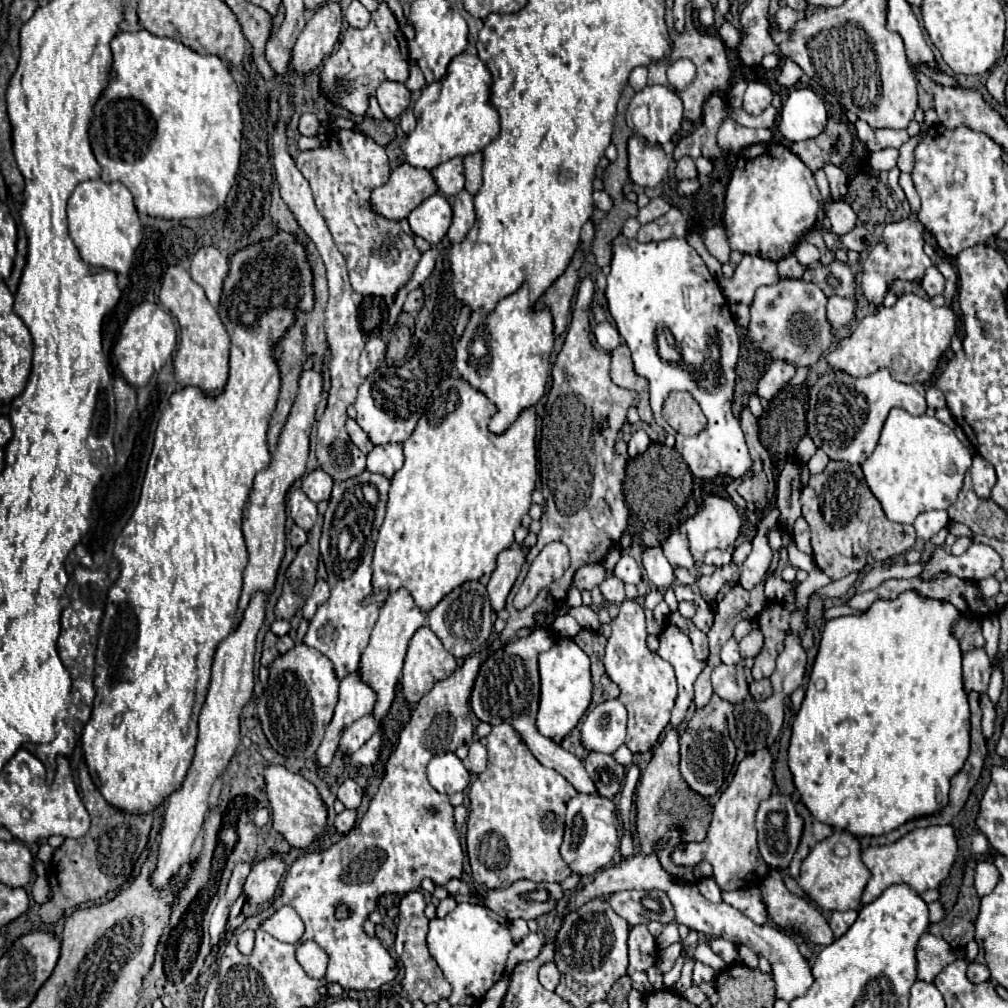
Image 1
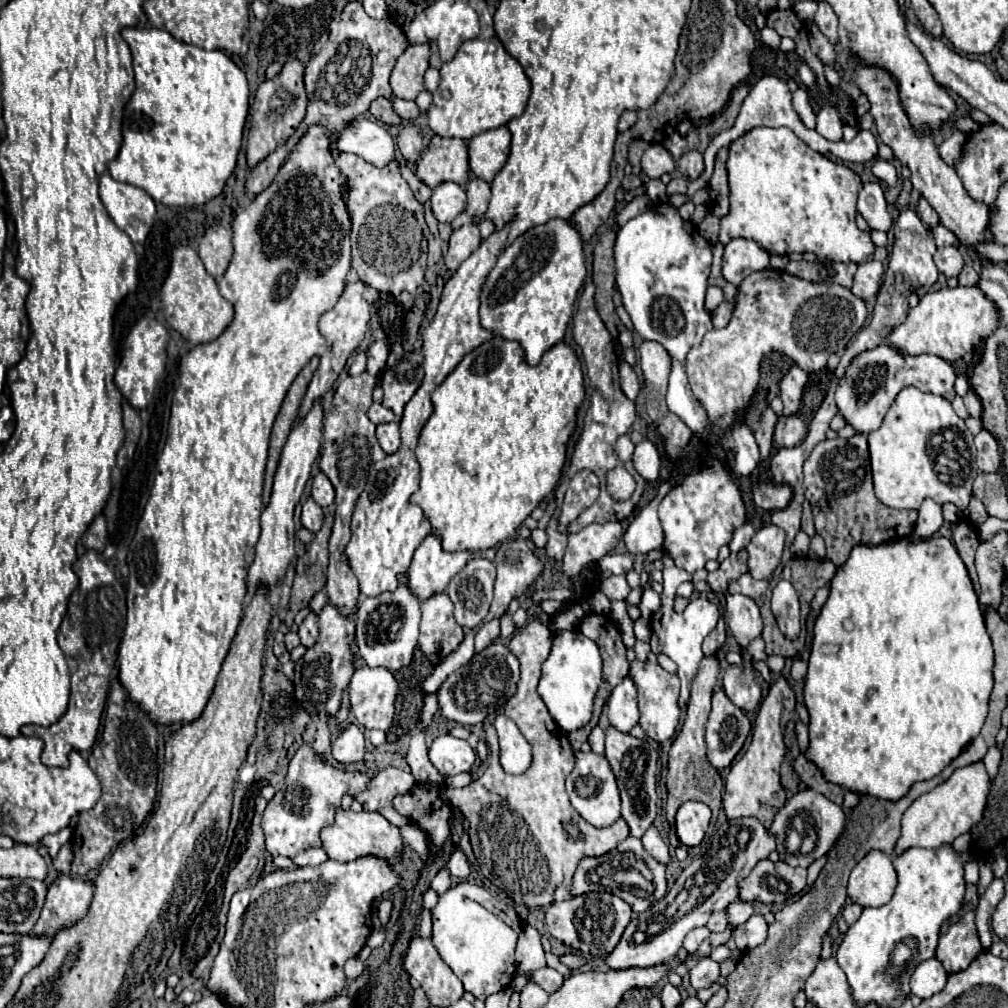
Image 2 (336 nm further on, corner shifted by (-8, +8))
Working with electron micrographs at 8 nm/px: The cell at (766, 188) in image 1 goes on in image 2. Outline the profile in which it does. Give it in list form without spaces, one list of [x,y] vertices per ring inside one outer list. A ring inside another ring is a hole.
[[[758,126],[742,134],[730,144],[728,154],[728,182],[730,182],[730,212],[720,220],[720,242],[726,244],[732,238],[746,238],[760,244],[770,254],[812,252],[818,260],[828,258],[834,262],[862,264],[872,260],[874,242],[870,232],[862,232],[856,226],[856,198],[860,192],[860,178],[844,164],[836,164],[826,156],[814,152],[788,128]]]

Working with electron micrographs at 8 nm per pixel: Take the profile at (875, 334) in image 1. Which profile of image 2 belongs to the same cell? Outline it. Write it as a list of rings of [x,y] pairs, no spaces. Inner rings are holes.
[[[944,288],[940,292],[928,292],[920,298],[916,308],[910,308],[908,320],[892,330],[890,342],[894,348],[904,350],[910,356],[918,354],[936,354],[954,362],[966,352],[972,352],[980,340],[986,340],[1000,326],[1000,310],[986,294],[978,288]]]

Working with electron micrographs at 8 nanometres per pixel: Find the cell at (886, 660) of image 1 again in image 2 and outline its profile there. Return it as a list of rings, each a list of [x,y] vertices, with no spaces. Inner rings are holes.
[[[900,538],[894,542],[882,542],[876,546],[856,544],[848,556],[848,560],[836,568],[836,574],[830,580],[830,596],[820,610],[820,616],[814,624],[814,642],[810,650],[808,670],[804,680],[804,704],[810,714],[810,758],[826,770],[826,778],[830,782],[838,782],[846,790],[854,790],[858,794],[870,794],[884,800],[898,800],[914,782],[930,780],[942,768],[946,768],[964,746],[980,734],[988,712],[988,698],[994,686],[994,650],[992,640],[986,632],[984,614],[978,604],[978,596],[974,592],[968,570],[956,550],[956,546],[948,538],[928,538],[920,542],[912,542],[910,538]],[[850,618],[854,622],[854,630],[844,630],[844,620]],[[826,644],[836,644],[838,652],[828,654],[824,650]]]

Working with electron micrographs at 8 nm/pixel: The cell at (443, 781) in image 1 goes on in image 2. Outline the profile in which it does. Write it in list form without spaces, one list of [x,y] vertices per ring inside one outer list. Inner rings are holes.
[[[444,734],[432,742],[430,760],[440,770],[440,774],[456,776],[462,772],[470,772],[476,760],[476,752],[468,746],[466,740]]]

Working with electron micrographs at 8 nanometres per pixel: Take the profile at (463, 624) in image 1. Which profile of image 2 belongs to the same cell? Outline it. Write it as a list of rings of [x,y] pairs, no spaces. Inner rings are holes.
[[[476,556],[458,572],[446,592],[454,602],[454,618],[462,628],[476,628],[488,614],[496,568],[490,560]]]

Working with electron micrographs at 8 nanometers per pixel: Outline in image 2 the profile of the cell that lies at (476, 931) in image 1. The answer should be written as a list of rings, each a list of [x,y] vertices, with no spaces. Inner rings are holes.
[[[461,881],[438,898],[432,910],[432,944],[440,958],[462,980],[464,990],[472,992],[478,1000],[506,988],[516,974],[516,942],[522,932],[522,920],[514,908],[496,900],[483,887]]]

